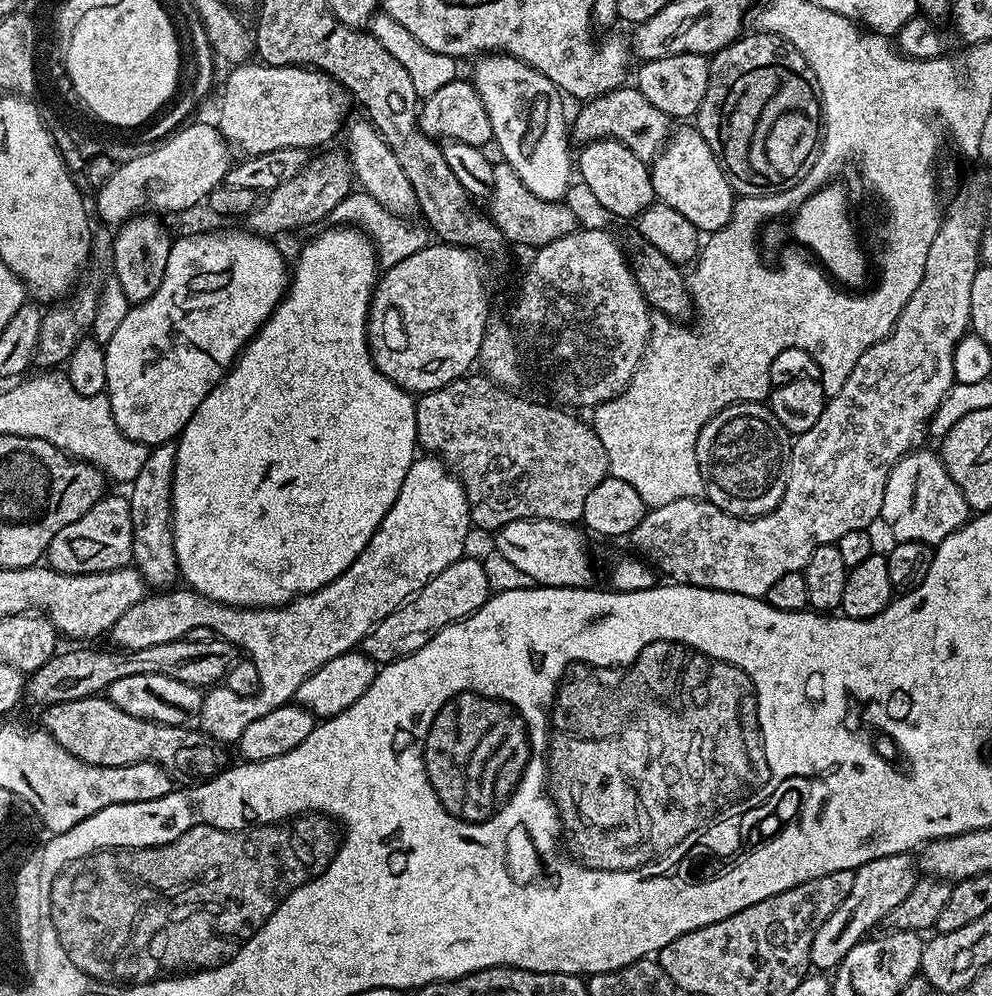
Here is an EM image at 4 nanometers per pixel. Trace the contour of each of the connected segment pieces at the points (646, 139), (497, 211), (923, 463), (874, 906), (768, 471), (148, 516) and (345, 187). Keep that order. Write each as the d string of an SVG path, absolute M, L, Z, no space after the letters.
M634 86L615 88L598 98L581 103L580 113L570 120L570 136L577 145L589 144L591 140L617 140L622 142L638 158L645 162L655 160L661 148L668 143L670 117L662 114L658 106L651 104Z
M506 163L497 164L494 167L494 186L490 203L492 203L490 215L499 226L505 241L512 243L513 240L516 244L529 244L529 249L532 250L554 242L562 238L565 232L574 232L578 227L576 216L567 208L567 203L543 200L530 194L522 178L518 178L518 174L514 174L512 167Z
M913 450L890 470L886 494L882 494L880 520L888 527L893 541L922 542L933 546L954 534L970 519L970 509L962 490L954 486L954 478L946 474L946 466L935 451Z
M894 854L866 862L861 868L855 869L855 874L850 894L846 894L838 910L834 910L834 914L830 914L826 922L822 922L818 934L814 934L814 942L810 946L813 969L835 970L842 958L846 958L846 954L854 950L856 943L865 939L875 929L872 927L879 920L883 921L890 914L890 910L894 910L898 902L904 901L910 890L914 890L918 879L918 864L911 855Z
M750 399L739 404L727 404L727 406L721 410L721 412L717 412L714 418L710 418L710 422L706 422L704 424L703 430L701 430L701 432L698 434L698 438L696 439L696 457L698 458L700 473L704 479L703 495L714 506L718 506L724 512L728 512L732 516L751 518L753 516L764 516L768 512L773 512L773 510L778 506L778 502L784 493L783 483L777 482L777 484L772 484L776 479L778 479L777 481L781 479L782 473L786 468L786 440L784 444L784 439L786 439L784 427L780 425L778 418L774 418L774 414L772 413L771 408L768 407L767 403L757 402L753 399Z
M175 443L157 444L151 449L146 458L146 462L142 465L142 470L138 470L138 478L130 481L132 493L127 493L126 499L130 506L130 522L132 523L132 564L140 571L140 577L144 579L145 585L154 587L156 590L164 590L169 586L175 585L178 580L180 567L176 561L176 551L174 550L174 530L172 529L172 491L174 490L174 470L176 469L176 446Z
M343 151L327 152L320 154L325 156L317 160L309 159L302 171L290 178L290 182L278 186L259 201L259 205L246 217L247 227L255 235L276 238L279 232L292 232L295 228L308 228L319 220L327 221L334 206L354 191L352 161Z

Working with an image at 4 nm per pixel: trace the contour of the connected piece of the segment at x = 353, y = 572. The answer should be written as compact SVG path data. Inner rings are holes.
M424 454L412 461L402 482L402 490L398 490L398 498L394 498L394 506L390 506L378 530L374 530L366 550L362 550L362 554L358 554L358 558L354 558L352 565L341 576L334 578L334 582L274 608L241 608L235 604L214 602L187 586L176 586L161 594L145 595L143 600L134 602L134 606L130 606L130 610L126 610L126 614L114 622L110 639L116 643L113 645L117 649L133 652L159 644L162 634L186 634L199 624L207 624L219 639L229 640L237 649L244 651L245 648L252 665L258 670L260 689L253 696L243 696L234 694L234 690L226 686L209 687L198 721L205 736L212 737L224 746L235 745L242 738L242 730L246 730L250 722L289 703L295 697L298 686L302 686L302 682L306 682L314 670L326 666L326 662L338 658L343 652L353 651L364 641L366 634L370 634L370 630L374 630L374 626L386 618L386 614L407 604L434 577L442 574L446 566L461 559L465 555L464 547L468 544L468 528L472 527L472 510L468 507L468 495L460 477L439 456Z

